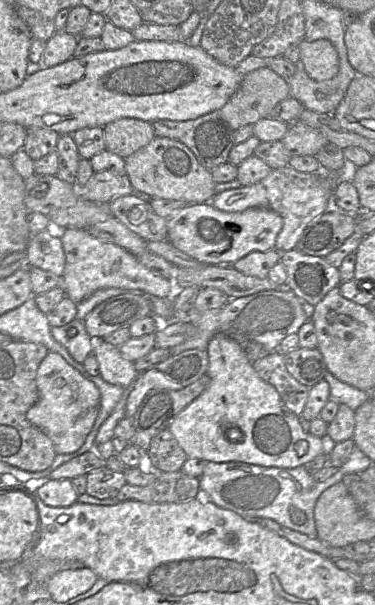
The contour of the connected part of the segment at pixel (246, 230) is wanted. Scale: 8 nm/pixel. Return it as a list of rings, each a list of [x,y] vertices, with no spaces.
[[[207,202],[188,204],[166,218],[166,223],[167,240],[178,250],[207,265],[232,265],[251,252],[273,250],[283,219],[272,210],[224,212]]]

